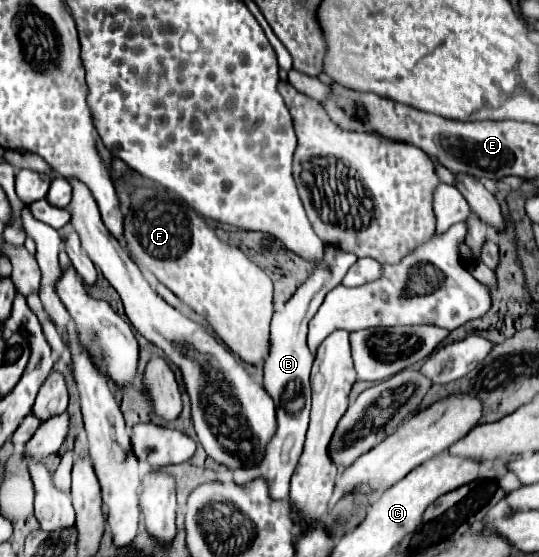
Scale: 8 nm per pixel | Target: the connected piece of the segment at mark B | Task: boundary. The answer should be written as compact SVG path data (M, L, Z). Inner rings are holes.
M324 245L324 261L314 263L308 279L296 289L292 299L284 305L282 311L276 311L270 323L270 349L264 363L264 389L272 395L276 403L276 419L278 419L278 431L276 439L268 445L268 455L264 457L264 463L260 467L252 469L240 469L234 471L234 483L250 483L254 479L264 479L268 483L268 493L272 499L286 499L288 487L290 487L290 475L302 455L304 447L304 435L308 429L308 415L310 415L310 367L312 367L312 355L306 345L308 335L308 321L318 311L320 303L324 301L324 295L340 285L346 271L356 263L356 255L342 251L334 245Z

